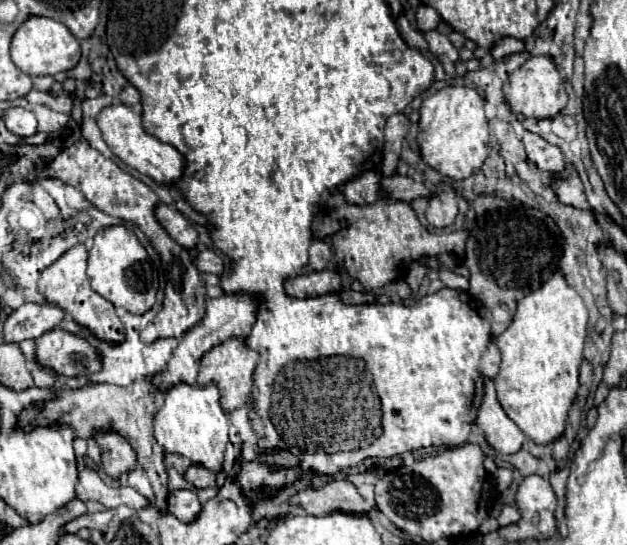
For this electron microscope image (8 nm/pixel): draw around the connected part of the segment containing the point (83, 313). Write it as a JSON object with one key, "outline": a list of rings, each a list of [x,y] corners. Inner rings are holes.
{"outline":[[[94,238],[87,240],[86,243],[77,243],[73,245],[69,251],[65,251],[55,263],[51,263],[41,279],[39,279],[39,293],[49,301],[55,303],[59,307],[63,307],[69,315],[73,315],[73,319],[81,325],[85,325],[89,331],[93,331],[95,335],[99,335],[101,339],[123,339],[123,327],[121,321],[115,313],[113,303],[109,303],[107,299],[103,299],[99,293],[95,293],[89,285],[88,276],[85,275],[85,267],[88,263],[88,251],[94,243]]]}

